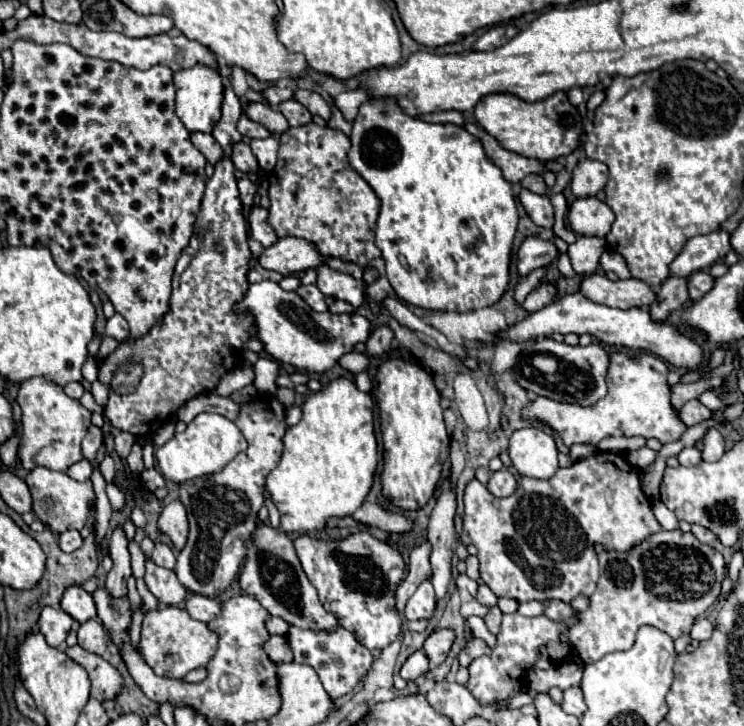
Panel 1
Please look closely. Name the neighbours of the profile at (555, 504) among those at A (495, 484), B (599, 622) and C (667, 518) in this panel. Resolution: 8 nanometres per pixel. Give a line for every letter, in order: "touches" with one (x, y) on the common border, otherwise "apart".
A: touches (502, 497)
B: touches (633, 547)
C: touches (655, 517)

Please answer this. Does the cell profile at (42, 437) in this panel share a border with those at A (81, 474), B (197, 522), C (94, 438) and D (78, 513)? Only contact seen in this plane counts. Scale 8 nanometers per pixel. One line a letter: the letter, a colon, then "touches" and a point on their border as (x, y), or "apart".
A: touches (74, 464)
B: apart
C: touches (82, 440)
D: touches (47, 468)

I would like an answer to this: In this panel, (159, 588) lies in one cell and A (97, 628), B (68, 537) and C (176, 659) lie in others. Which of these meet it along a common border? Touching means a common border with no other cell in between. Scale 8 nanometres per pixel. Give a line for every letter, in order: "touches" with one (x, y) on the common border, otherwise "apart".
A: apart
B: apart
C: touches (171, 604)

